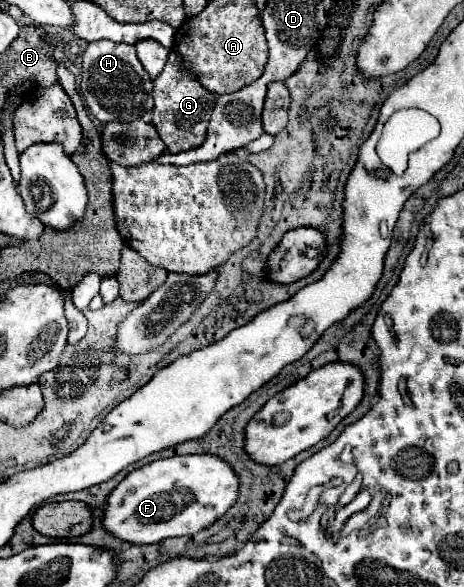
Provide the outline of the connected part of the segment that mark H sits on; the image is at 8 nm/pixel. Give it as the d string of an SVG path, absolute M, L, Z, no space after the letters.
M100 39L88 43L82 55L82 93L88 111L102 123L132 121L152 109L152 79L144 71L134 45Z

